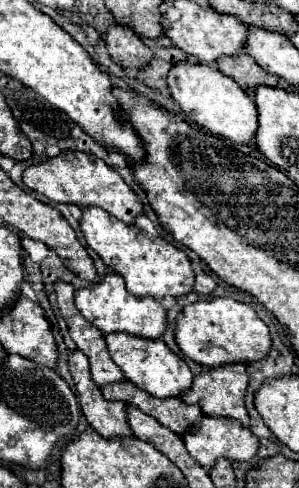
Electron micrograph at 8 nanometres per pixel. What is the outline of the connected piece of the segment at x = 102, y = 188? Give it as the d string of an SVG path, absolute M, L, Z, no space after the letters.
M78 150L60 152L54 158L42 160L42 164L34 164L22 172L22 182L46 198L64 204L76 206L98 206L104 208L110 216L116 216L122 222L132 224L138 214L142 214L142 204L134 190L120 178L116 170L112 170L104 160L84 154Z

